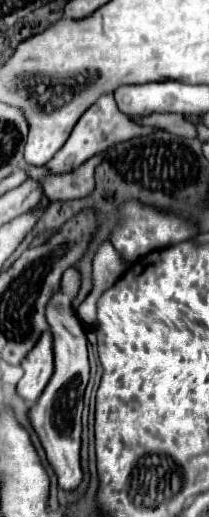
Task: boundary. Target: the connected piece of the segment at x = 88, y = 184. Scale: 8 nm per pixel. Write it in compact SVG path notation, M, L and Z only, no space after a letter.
M96 155L78 169L62 175L50 175L46 167L26 167L32 179L38 179L44 187L44 193L50 201L68 201L82 199L94 191L94 167L102 161L104 155Z

